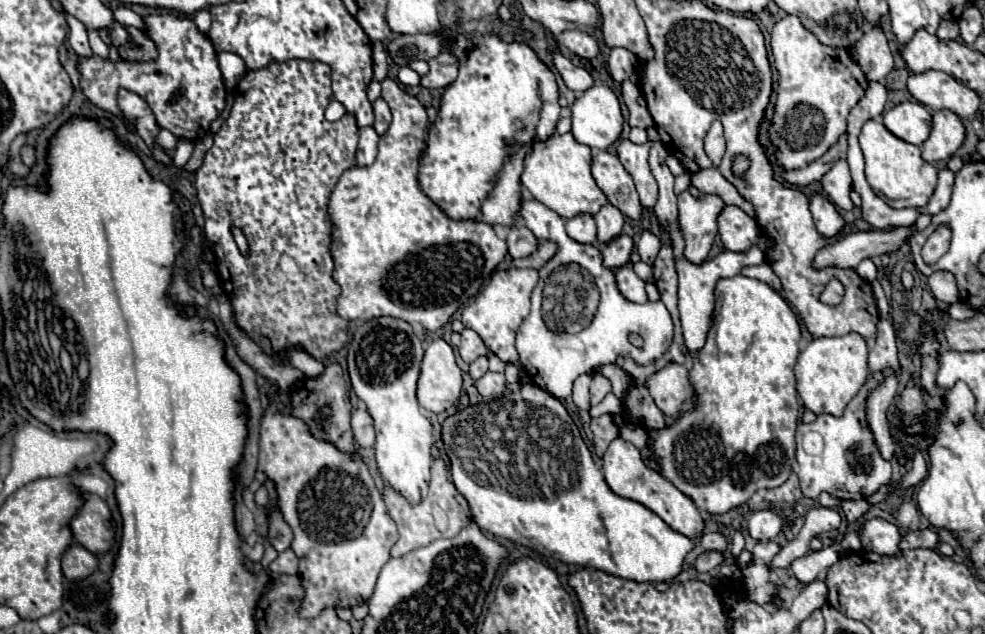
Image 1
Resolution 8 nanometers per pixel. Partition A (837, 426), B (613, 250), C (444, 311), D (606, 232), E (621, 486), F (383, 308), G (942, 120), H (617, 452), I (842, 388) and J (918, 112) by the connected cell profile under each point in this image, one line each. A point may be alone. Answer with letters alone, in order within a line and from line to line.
A
B
C F
D
E H
G
I
J

